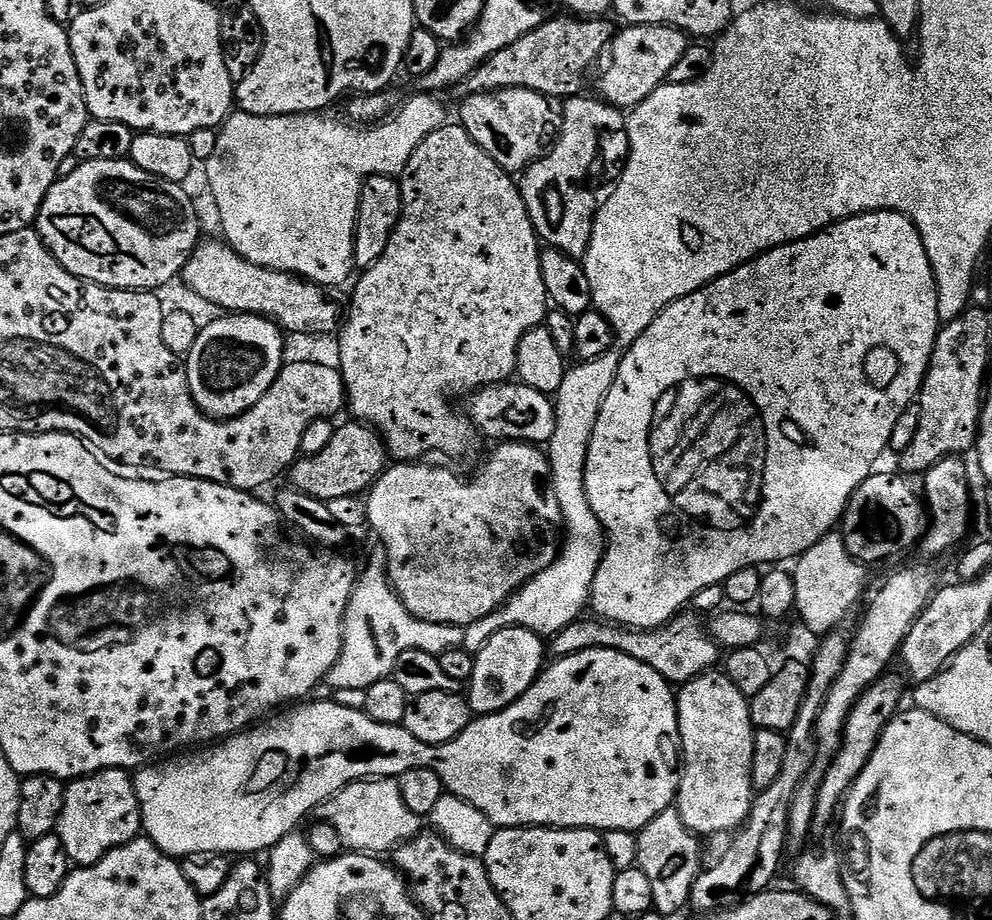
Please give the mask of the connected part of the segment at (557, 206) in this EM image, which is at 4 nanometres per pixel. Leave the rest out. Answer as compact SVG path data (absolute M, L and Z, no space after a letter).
M577 94L563 101L558 139L547 155L524 169L518 180L537 237L548 248L557 248L559 252L577 258L582 258L588 252L592 223L596 220L598 207L598 200L580 183L596 164L596 155L600 152L600 135L603 132L623 133L626 128L626 116L621 109L608 104L603 98L595 99L587 100L584 94Z

